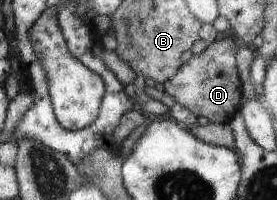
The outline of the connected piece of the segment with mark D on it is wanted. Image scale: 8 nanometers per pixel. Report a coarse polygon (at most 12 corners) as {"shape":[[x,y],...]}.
{"shape":[[231,32],[161,88],[196,117],[229,123],[245,82]]}

